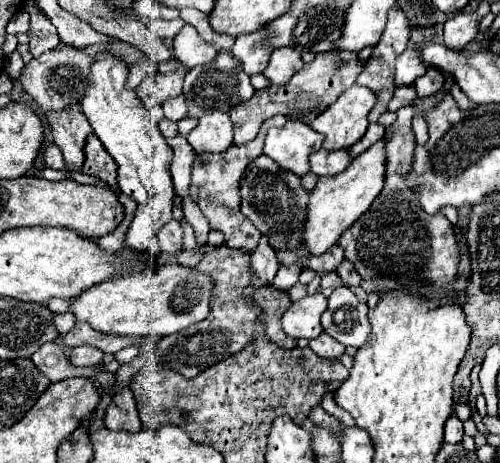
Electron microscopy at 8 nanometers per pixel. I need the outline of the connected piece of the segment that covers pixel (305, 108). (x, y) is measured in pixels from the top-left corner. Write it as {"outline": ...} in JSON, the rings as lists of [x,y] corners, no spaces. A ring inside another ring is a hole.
{"outline":[[[341,52],[339,56],[335,56],[335,54],[317,54],[315,60],[311,64],[305,64],[287,84],[283,84],[283,86],[271,84],[269,88],[257,90],[253,98],[237,104],[229,112],[229,116],[235,124],[233,144],[239,146],[239,144],[245,144],[245,142],[251,142],[257,136],[261,124],[265,120],[273,118],[275,114],[283,114],[291,120],[301,120],[301,122],[309,124],[331,102],[335,102],[343,94],[343,90],[347,90],[357,80],[361,70],[363,70],[363,66],[357,62],[355,54],[349,54],[349,52],[345,52],[345,54]],[[337,62],[343,62],[343,64],[337,68]]]}

